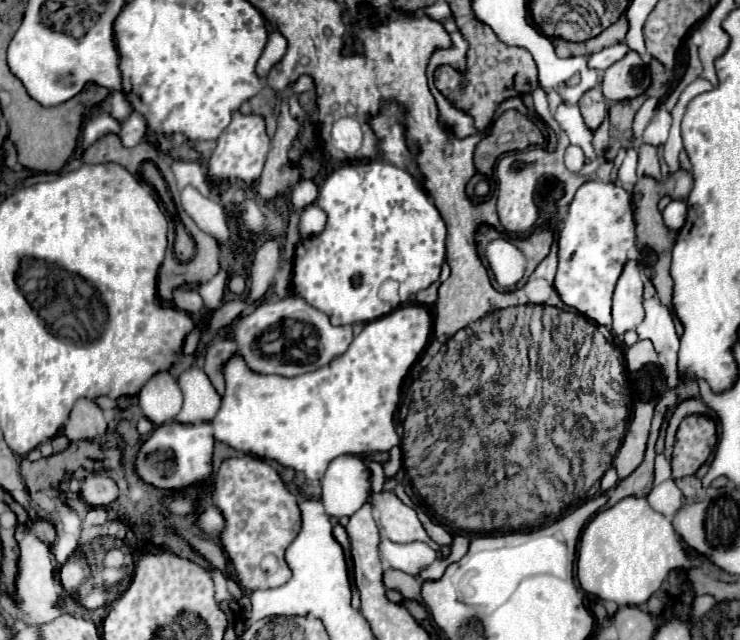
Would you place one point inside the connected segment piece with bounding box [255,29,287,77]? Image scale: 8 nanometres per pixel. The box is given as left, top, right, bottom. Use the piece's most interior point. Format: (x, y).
(275, 48)

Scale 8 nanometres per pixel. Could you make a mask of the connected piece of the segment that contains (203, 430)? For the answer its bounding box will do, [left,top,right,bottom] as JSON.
[135,423,213,489]

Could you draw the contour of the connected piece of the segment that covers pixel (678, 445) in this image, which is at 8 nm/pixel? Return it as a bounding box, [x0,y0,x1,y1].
[671,415,717,477]

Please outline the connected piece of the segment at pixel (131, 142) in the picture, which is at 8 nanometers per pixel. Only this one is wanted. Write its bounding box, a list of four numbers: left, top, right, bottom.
[119,111,147,147]

